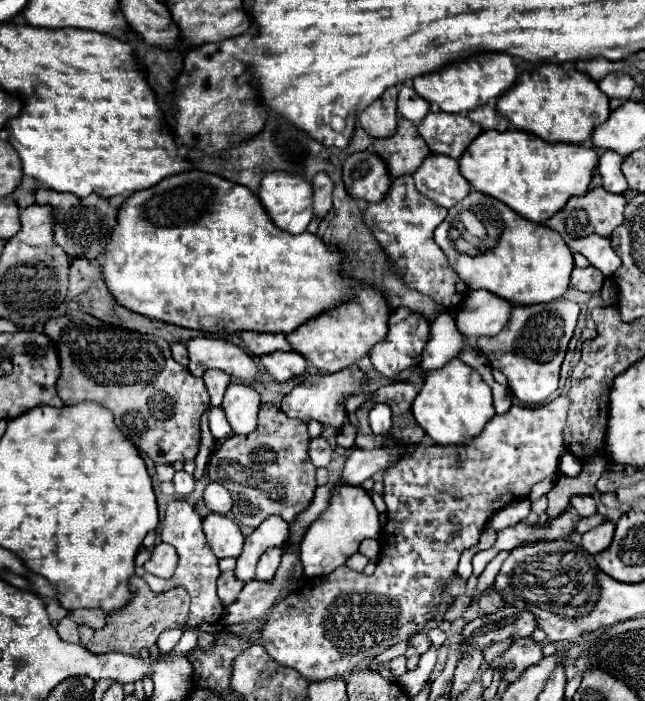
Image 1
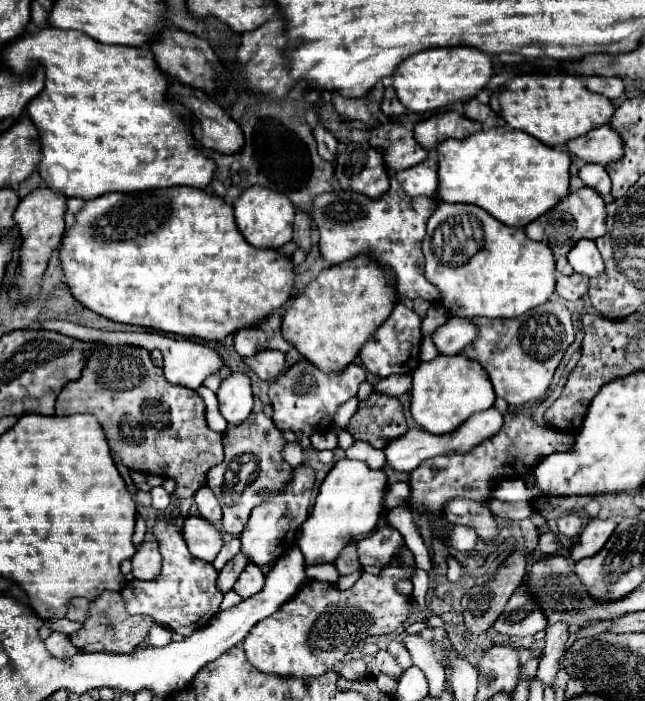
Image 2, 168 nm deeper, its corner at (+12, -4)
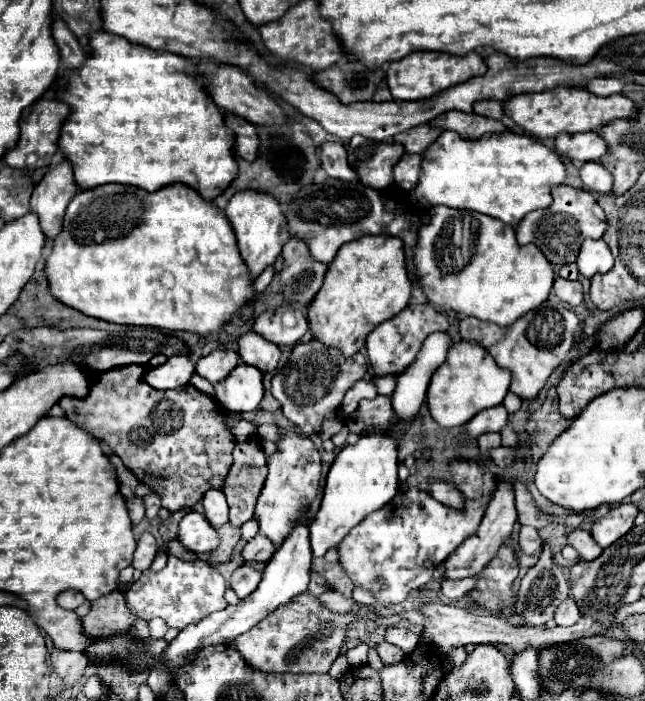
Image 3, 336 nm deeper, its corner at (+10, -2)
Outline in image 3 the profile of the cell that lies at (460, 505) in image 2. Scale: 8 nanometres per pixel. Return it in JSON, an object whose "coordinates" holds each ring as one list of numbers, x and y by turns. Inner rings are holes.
{"coordinates":[[434,480,430,484,430,494,432,494,432,498,436,498,438,502,442,502,448,508,454,508,454,510,464,508,464,496,454,486,450,486,448,482]]}

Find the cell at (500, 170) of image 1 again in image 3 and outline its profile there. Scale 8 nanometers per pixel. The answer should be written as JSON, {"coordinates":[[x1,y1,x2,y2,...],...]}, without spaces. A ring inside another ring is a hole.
{"coordinates":[[506,130,486,134,480,140,464,140,456,132,442,132,426,150,420,182,409,195,421,210,438,205,474,210,516,228,528,212,548,208,552,186,564,184,564,180,566,166,558,152,532,136]]}

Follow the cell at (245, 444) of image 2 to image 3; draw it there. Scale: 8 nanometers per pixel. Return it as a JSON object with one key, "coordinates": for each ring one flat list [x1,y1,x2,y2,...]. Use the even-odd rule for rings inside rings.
{"coordinates":[[256,438,246,440,246,442,238,442,234,448,234,464,230,466,230,472,228,472,224,486,222,486,222,492,224,492,228,506,230,506,230,524,234,528,240,528,244,522,248,522,252,518,254,504,260,496,266,474,268,474,268,462,266,462,266,454,264,454,260,442]]}

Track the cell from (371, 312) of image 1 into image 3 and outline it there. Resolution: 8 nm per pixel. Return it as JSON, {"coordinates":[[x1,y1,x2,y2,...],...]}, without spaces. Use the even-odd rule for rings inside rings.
{"coordinates":[[362,236,344,244,330,262,322,288,308,304,308,328,314,340,338,348,350,358,364,348,366,336,380,322,394,318,408,306,410,288,402,240,394,236]]}

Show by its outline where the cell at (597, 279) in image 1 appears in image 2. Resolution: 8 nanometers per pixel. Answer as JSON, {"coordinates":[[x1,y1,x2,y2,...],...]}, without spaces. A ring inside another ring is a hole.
{"coordinates":[[584,274,560,276,556,282,556,294,564,300,578,300,588,292,588,278]]}

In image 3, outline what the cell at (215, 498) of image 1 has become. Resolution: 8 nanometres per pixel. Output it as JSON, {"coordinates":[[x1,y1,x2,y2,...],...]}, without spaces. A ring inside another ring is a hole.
{"coordinates":[[220,490,206,492,202,498,202,506,204,506,204,516,212,526,220,526,228,522,228,504]]}

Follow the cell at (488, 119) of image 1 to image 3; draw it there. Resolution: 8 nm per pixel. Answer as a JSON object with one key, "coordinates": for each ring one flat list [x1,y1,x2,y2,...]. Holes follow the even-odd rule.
{"coordinates":[[480,100,480,102,474,102,474,112,480,114,480,116,494,118,494,120,502,120,502,116,504,116,502,102,496,102,496,100]]}

